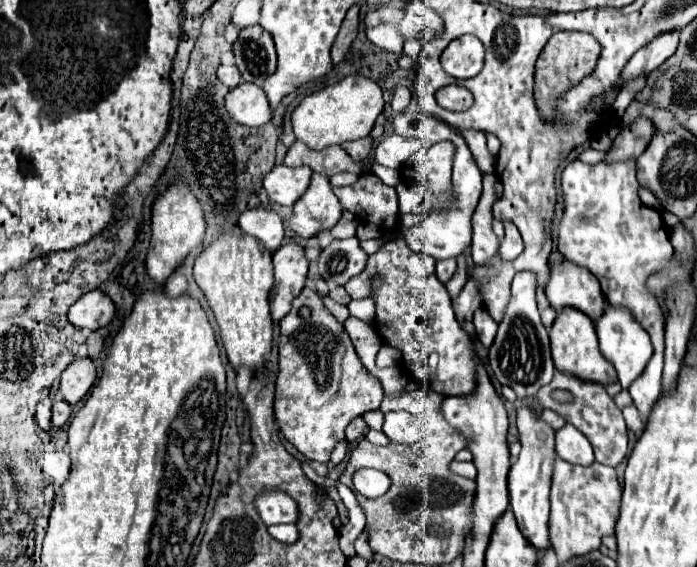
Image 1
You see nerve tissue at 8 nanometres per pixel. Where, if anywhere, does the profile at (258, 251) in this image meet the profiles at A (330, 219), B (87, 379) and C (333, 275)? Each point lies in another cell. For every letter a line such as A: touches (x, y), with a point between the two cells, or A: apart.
A: apart
B: apart
C: apart

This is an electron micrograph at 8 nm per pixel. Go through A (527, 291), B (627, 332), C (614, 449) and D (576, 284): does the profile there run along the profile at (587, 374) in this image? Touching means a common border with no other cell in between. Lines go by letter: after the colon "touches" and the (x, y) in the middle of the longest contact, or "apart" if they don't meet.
A: touches (550, 350)
B: touches (602, 353)
C: touches (579, 379)
D: touches (580, 311)

